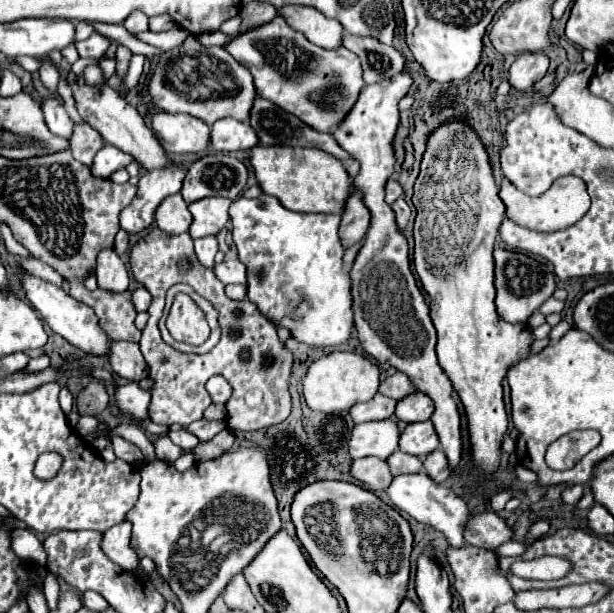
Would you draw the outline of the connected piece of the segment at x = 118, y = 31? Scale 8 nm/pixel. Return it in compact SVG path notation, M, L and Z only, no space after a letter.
M94 23L96 25L96 33L108 35L112 41L118 41L120 45L128 47L132 53L140 53L140 55L160 55L162 51L156 47L150 47L146 43L142 43L136 35L132 35L124 25L106 25L106 23Z

